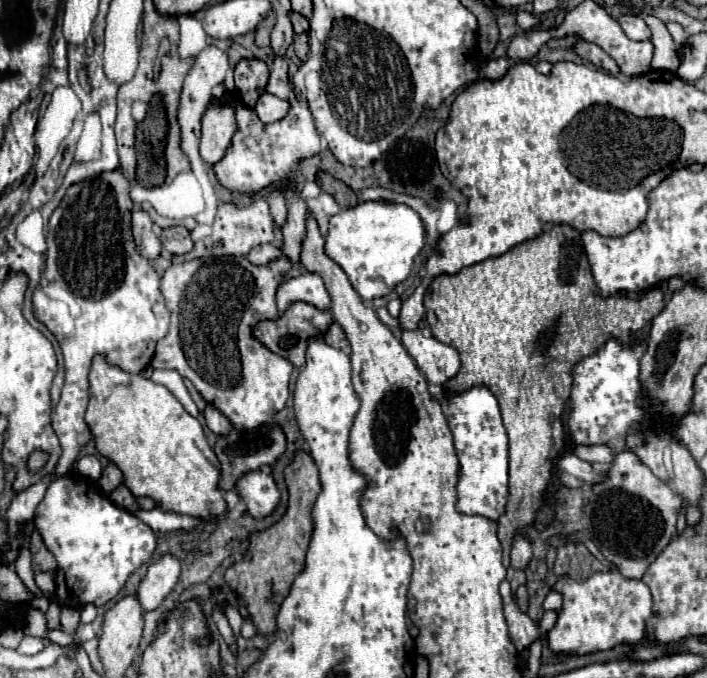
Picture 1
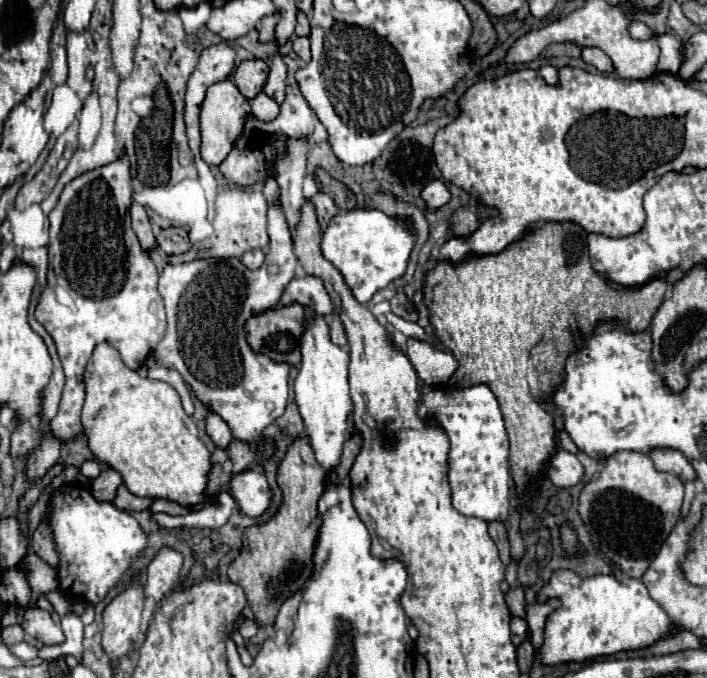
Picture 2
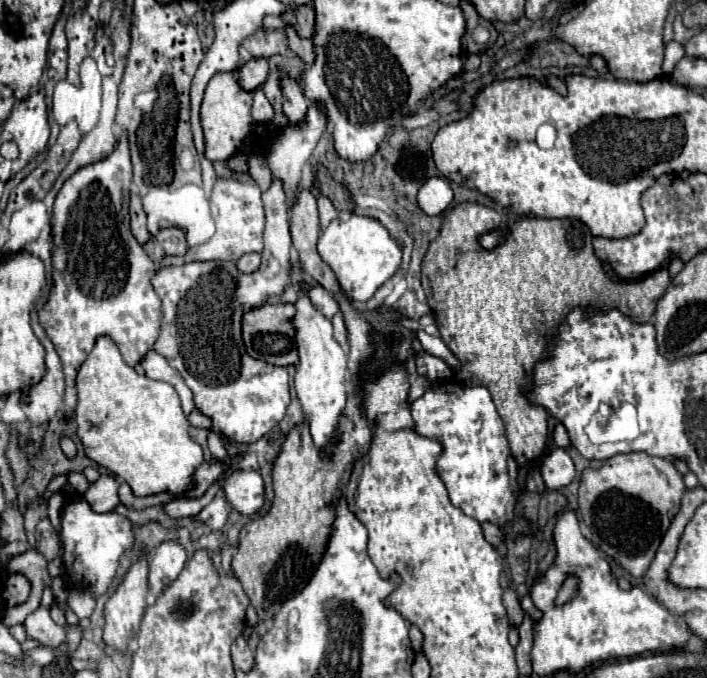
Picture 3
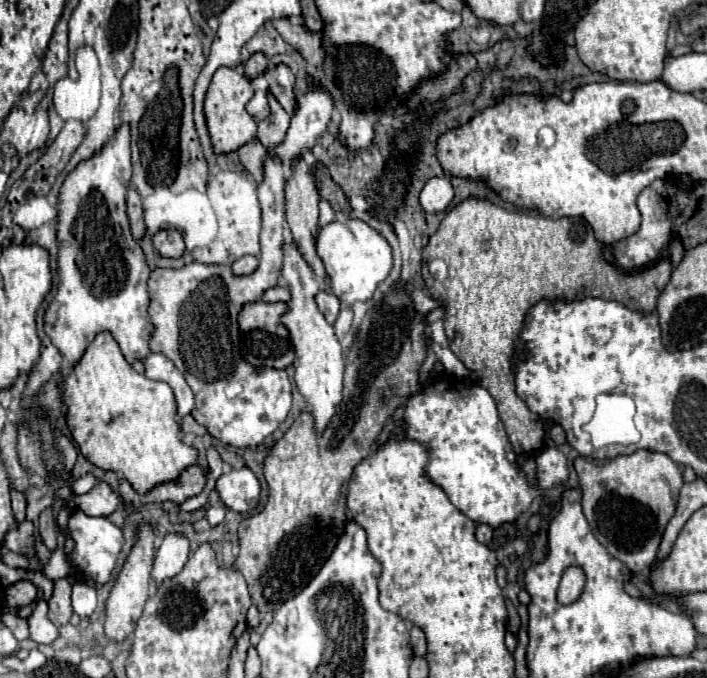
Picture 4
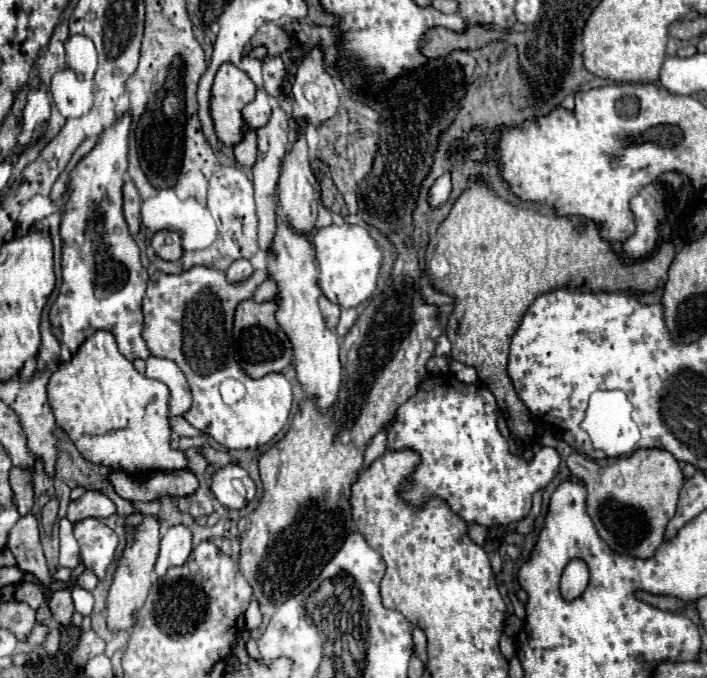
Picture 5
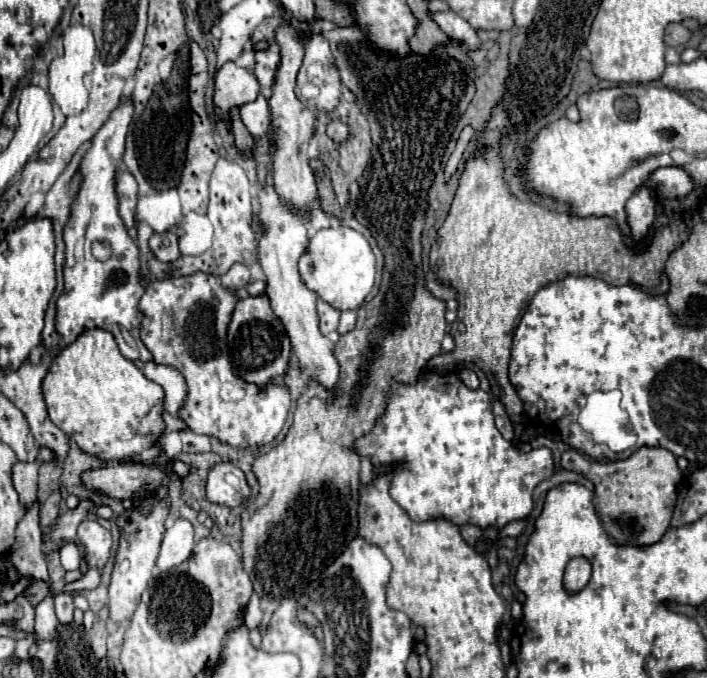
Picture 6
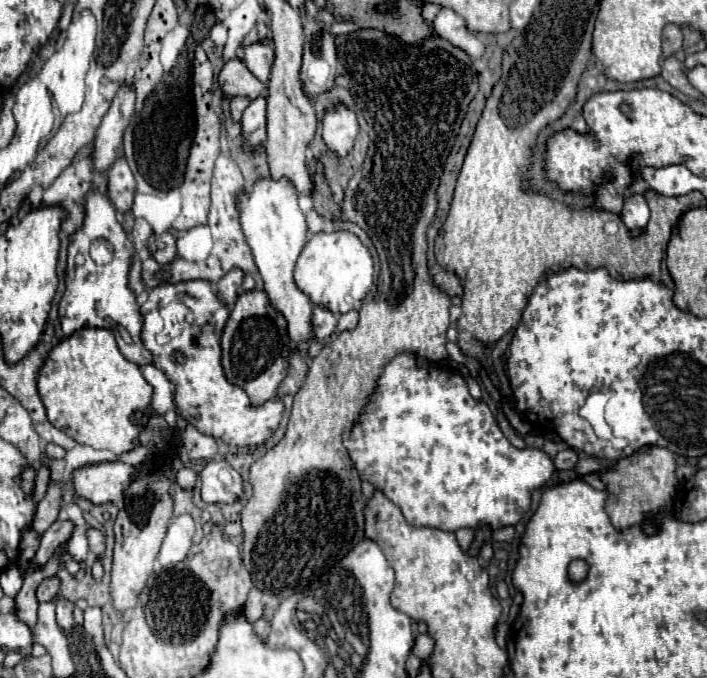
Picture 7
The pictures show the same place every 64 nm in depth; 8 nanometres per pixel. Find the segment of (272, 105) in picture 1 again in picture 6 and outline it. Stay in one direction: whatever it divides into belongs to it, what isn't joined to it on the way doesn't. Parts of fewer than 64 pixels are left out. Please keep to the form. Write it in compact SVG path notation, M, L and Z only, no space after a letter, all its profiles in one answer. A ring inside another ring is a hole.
M262 94L254 102L244 104L240 108L240 116L242 116L242 122L244 122L246 130L254 138L260 138L260 136L268 134L268 100Z

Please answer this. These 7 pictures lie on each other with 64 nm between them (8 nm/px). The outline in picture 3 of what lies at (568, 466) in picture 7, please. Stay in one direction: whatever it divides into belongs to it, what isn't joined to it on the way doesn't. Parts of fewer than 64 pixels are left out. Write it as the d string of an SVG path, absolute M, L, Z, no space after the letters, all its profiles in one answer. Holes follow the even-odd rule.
M646 452L620 454L606 460L598 470L584 468L578 492L578 512L590 540L632 576L642 578L678 512L682 492L682 474L670 460L648 456Z

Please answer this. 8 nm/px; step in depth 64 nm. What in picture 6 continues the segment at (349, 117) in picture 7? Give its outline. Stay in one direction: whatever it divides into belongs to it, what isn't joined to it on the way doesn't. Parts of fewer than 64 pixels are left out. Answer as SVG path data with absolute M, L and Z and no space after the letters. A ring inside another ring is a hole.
M332 120L326 128L326 134L328 134L330 140L334 140L334 144L340 146L348 138L352 138L352 128L350 128L350 124L346 124L342 120Z

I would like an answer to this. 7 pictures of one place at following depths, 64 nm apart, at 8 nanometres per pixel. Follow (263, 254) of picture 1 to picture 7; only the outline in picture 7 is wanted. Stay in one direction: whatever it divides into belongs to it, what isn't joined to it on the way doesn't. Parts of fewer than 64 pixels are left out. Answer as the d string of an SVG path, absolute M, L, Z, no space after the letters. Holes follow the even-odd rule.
M232 270L224 278L220 278L220 282L216 284L216 294L226 306L232 306L236 302L236 296L238 296L238 286L236 284L242 282L242 278L244 278L244 272Z

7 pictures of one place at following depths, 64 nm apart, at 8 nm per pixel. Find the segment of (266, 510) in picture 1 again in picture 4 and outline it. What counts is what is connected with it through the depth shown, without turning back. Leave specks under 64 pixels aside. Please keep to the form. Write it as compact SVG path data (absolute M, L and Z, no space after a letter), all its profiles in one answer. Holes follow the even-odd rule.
M248 468L230 470L216 480L216 492L220 502L236 512L248 512L256 508L260 496L260 484Z

